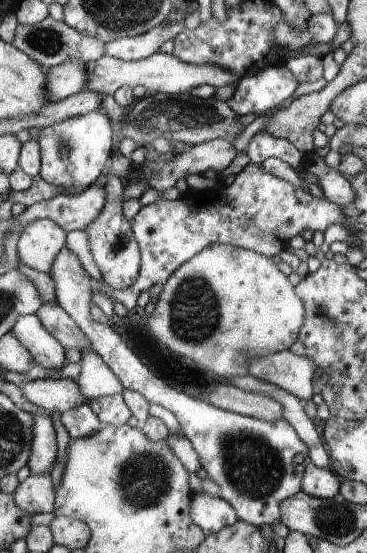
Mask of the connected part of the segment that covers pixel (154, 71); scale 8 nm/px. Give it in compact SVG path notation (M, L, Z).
M153 53L147 58L138 61L124 61L115 57L103 55L94 61L88 62L88 90L113 95L121 87L143 86L154 93L176 95L177 93L189 93L198 86L209 85L218 89L223 85L234 85L241 81L233 71L227 70L218 64L203 63L196 65L177 58L173 54Z

